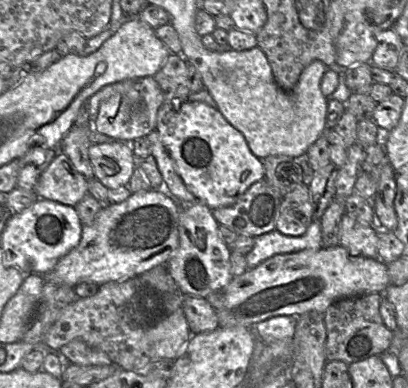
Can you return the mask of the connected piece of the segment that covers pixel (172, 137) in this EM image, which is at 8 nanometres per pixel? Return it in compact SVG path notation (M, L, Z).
M164 101L157 112L156 129L187 189L211 211L232 205L253 183L265 177L261 159L250 150L244 135L217 108L200 101Z

